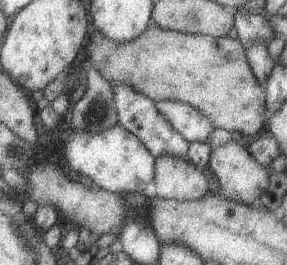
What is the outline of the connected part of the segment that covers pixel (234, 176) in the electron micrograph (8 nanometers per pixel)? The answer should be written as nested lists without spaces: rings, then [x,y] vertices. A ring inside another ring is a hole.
[[[228,141],[211,148],[208,164],[219,181],[220,192],[225,199],[252,206],[258,204],[260,193],[267,187],[267,168],[258,164],[246,150],[245,143]]]

